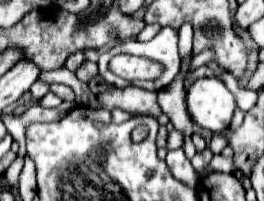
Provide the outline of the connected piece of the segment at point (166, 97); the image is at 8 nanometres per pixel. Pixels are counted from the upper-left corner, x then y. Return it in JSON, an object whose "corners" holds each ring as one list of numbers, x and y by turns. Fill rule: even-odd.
{"corners":[[189,58,181,60,181,74,173,80,173,84,169,84,165,90,161,90,157,96,157,102,159,102,159,108,169,116,171,124,181,130,185,134,185,144,183,144,183,150,187,154,187,158,191,160,195,156,195,146,191,142,191,118,187,114,187,104,185,104,185,73,188,71,191,61]]}

